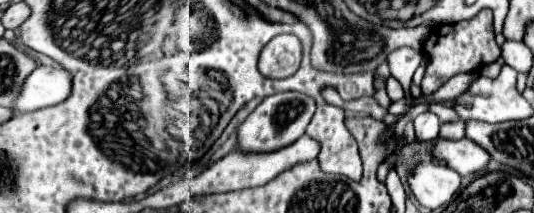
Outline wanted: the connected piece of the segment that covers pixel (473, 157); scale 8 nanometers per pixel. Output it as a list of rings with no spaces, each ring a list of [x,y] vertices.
[[[437,139],[435,153],[437,153],[435,157],[445,159],[447,165],[463,177],[485,173],[489,159],[491,159],[491,155],[483,147],[479,147],[467,139],[459,139],[459,141]]]

